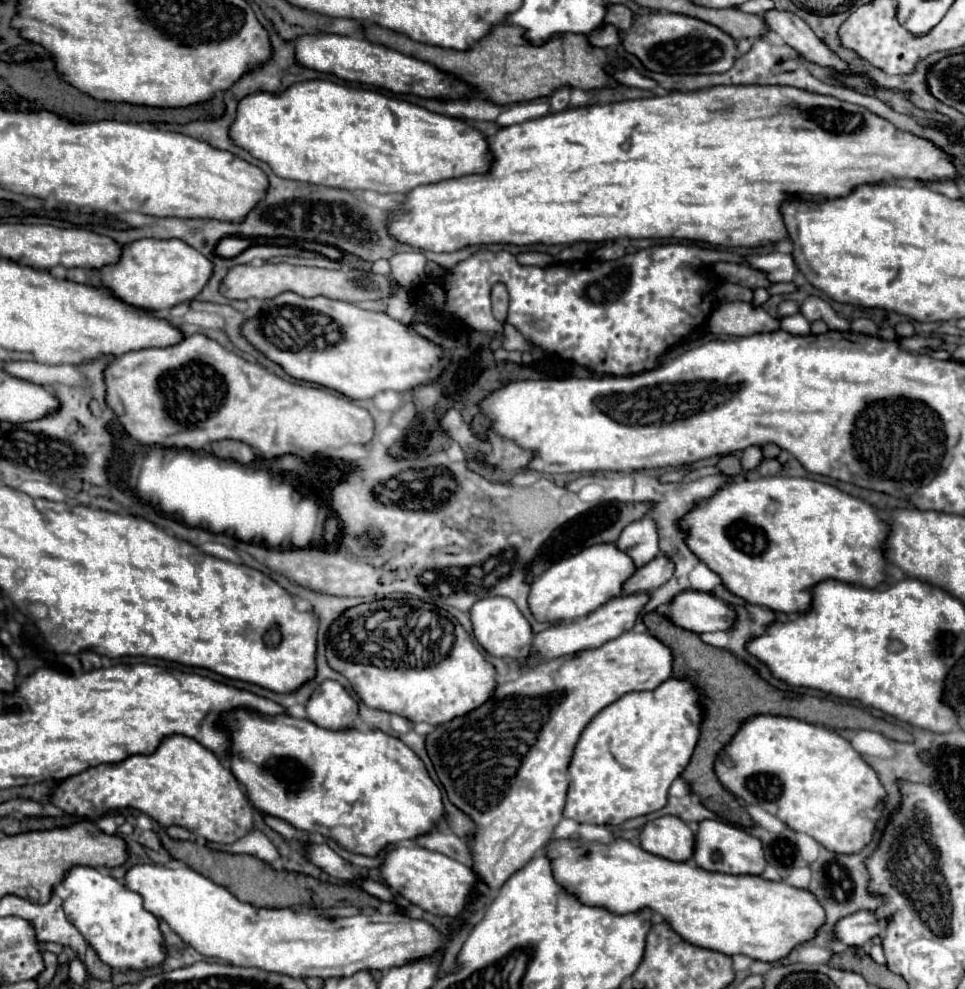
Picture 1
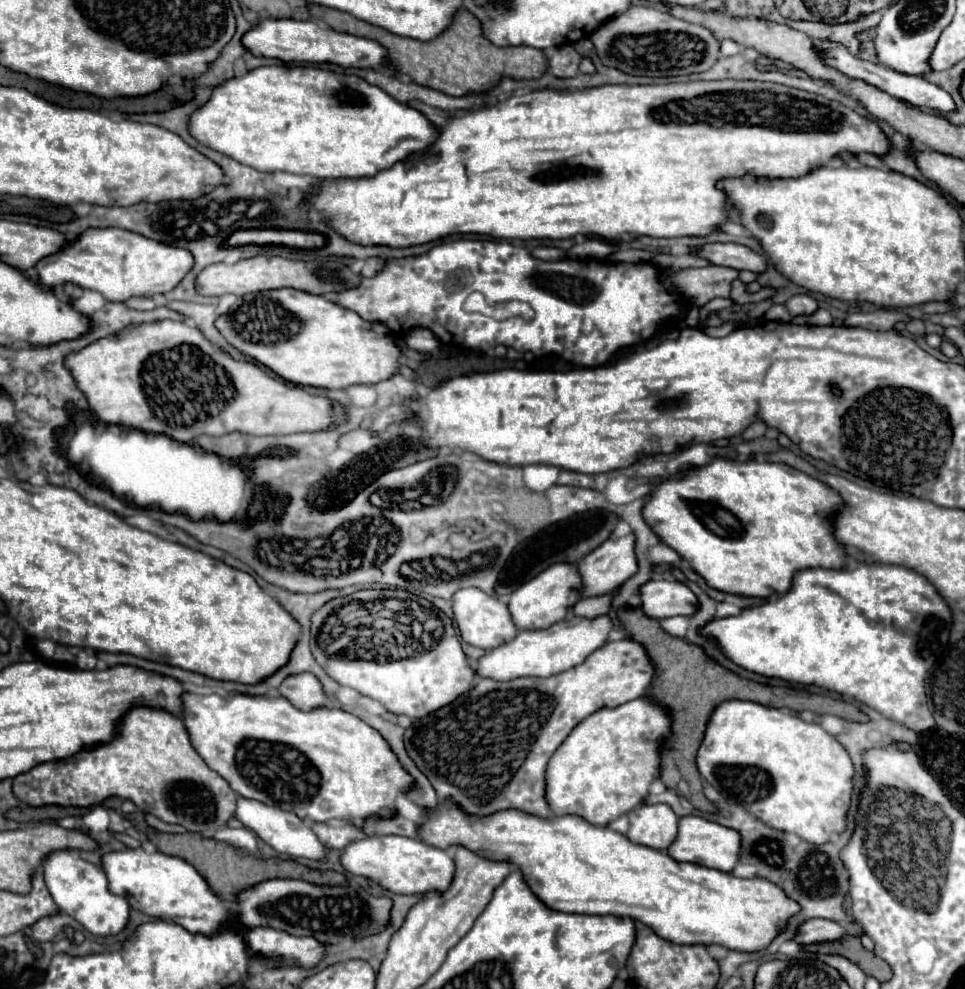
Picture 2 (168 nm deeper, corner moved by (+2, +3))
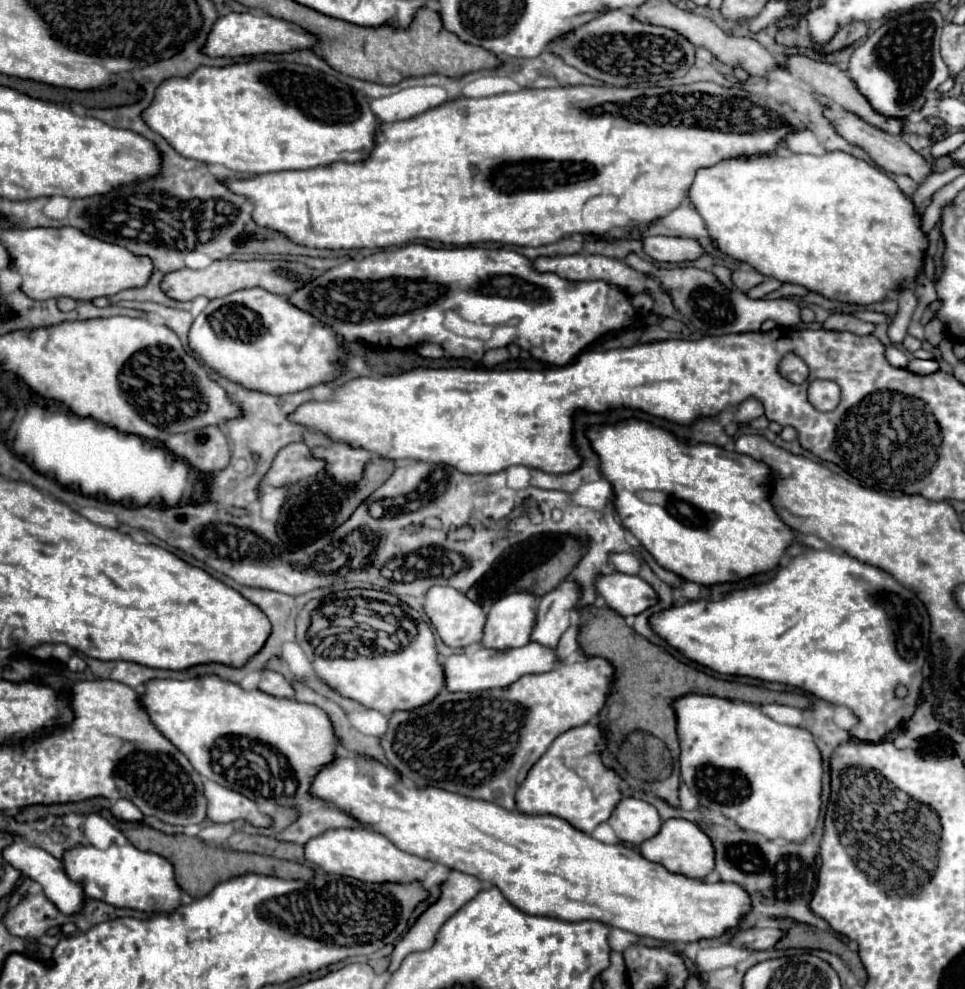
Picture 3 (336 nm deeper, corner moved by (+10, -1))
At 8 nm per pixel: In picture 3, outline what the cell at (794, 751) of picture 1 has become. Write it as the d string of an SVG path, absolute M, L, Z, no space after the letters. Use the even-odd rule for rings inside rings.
M709 695L679 697L673 707L677 709L681 741L681 779L703 807L711 805L725 817L737 821L741 829L755 831L767 839L801 843L813 833L821 815L823 757L807 729L777 723L757 705Z

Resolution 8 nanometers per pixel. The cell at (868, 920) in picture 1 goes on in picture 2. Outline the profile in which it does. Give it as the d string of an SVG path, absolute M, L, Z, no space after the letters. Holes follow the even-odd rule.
M813 919L813 921L803 921L793 937L793 941L801 943L801 945L809 945L809 943L821 943L821 941L835 941L845 933L845 929L841 925L837 925L835 921L827 921L827 919Z

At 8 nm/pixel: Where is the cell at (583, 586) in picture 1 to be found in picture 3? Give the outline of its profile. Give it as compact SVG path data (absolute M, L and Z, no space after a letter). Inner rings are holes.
M519 591L495 601L487 615L485 637L481 645L489 649L527 645L537 621L537 599L539 597L529 591Z

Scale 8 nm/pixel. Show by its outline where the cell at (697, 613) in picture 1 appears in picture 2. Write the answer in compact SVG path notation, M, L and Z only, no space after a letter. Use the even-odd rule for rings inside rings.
M649 579L639 587L641 609L647 617L675 617L695 613L697 597L675 579Z

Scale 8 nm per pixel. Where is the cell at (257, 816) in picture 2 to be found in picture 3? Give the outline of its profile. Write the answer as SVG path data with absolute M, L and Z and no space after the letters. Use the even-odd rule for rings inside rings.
M205 781L205 797L209 797L207 817L213 823L231 823L241 819L253 827L273 825L273 819L263 813L255 801L241 797L241 793L233 793L231 789L221 789L221 785L213 781Z

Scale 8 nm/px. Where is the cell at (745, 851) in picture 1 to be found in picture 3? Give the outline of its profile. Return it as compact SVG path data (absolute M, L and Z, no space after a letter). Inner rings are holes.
M667 819L655 837L641 843L641 855L667 867L671 873L681 873L693 879L705 879L715 869L715 847L711 839L687 819Z

